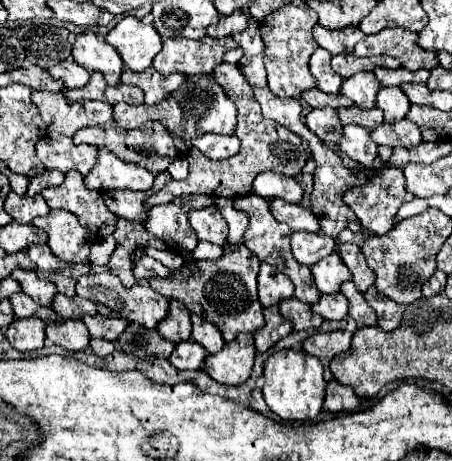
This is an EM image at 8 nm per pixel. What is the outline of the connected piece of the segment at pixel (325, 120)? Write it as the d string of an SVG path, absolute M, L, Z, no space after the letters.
M320 108L312 110L306 116L308 128L322 140L322 142L338 142L342 134L342 122L338 120L338 114L334 108Z

